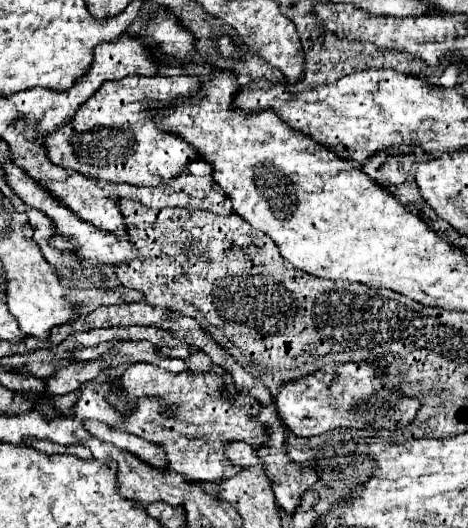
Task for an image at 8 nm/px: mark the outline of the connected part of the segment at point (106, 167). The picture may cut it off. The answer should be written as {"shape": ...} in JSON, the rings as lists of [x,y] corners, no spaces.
{"shape":[[[126,76],[122,80],[104,82],[94,92],[94,96],[88,98],[80,106],[80,110],[76,110],[74,118],[66,126],[58,128],[56,132],[52,132],[44,138],[48,158],[62,168],[76,170],[76,172],[80,172],[88,178],[96,178],[96,180],[128,182],[128,184],[136,184],[136,186],[164,184],[172,176],[178,176],[188,162],[198,158],[198,154],[194,152],[192,146],[186,144],[186,140],[158,130],[156,124],[152,122],[146,106],[150,106],[150,102],[158,100],[158,98],[166,98],[166,102],[170,104],[172,100],[176,100],[180,96],[194,94],[198,88],[200,88],[200,82],[196,76]]]}

